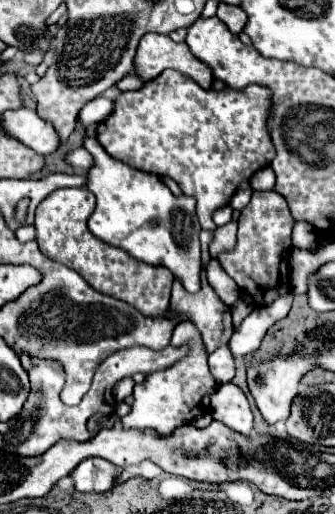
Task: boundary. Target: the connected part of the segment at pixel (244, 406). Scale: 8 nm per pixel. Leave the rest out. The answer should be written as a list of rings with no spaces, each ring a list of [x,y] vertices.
[[[234,383],[218,385],[218,389],[210,397],[210,415],[236,433],[244,433],[246,437],[250,437],[252,411],[248,407],[246,395]]]

